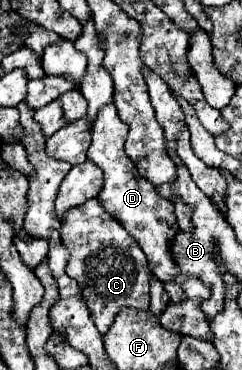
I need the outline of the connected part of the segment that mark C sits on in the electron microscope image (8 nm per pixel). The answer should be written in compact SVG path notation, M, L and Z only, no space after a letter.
M96 197L88 199L88 203L76 207L74 211L68 211L62 225L62 245L70 251L66 273L76 279L78 285L84 283L80 285L82 301L90 309L90 317L102 335L106 335L108 327L114 323L114 317L122 309L148 309L152 279L148 261L124 227L120 227L120 223L116 223L110 215L104 215L104 209L96 203Z

